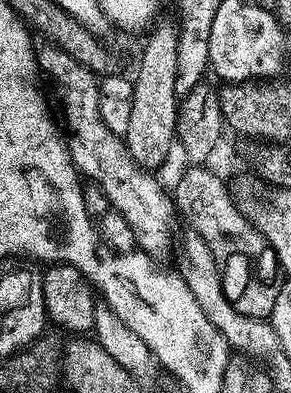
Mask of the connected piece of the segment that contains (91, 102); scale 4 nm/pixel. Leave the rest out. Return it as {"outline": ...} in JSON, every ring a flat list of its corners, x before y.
{"outline":[[49,47,44,52,44,64,46,67,46,71,48,76,52,78,55,82,57,80,57,85,61,88,61,105,65,108,65,121,63,117,63,125,64,128,67,130,67,140,69,143,69,154,71,155,71,159,73,160,73,165,77,169,78,174,82,178,88,179,90,181,95,182,98,184,99,187,103,189,106,193,106,197,109,200,109,204,111,206,112,212,118,213,119,215,123,215,123,219,127,219,127,223,131,226,131,231,135,231,135,239,137,240,137,249,140,250,142,253,146,253,148,257,154,259,162,259,161,257,165,257,168,255,169,252,173,249,173,244,178,244,179,241,179,233,177,237,177,221,179,225,179,214,177,211,177,206,175,204,174,198,171,196,170,190,169,193,167,190,164,189,163,186,160,185,159,182,156,181,154,174,150,172,150,170,145,169,139,163,135,163,135,159,131,155,131,151,125,145,124,136,118,130,112,129,111,127,107,127,107,123,105,122,106,114,103,114,99,111,99,99,103,96,103,89,100,89,97,86,98,78,90,71,87,67,83,67,79,62,75,59,71,59,71,55,67,55,62,49,58,49,56,47]]}

